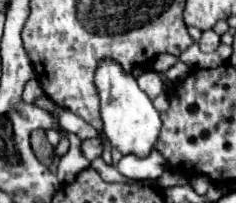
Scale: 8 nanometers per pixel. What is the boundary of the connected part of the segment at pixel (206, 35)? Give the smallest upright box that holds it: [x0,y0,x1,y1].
[200,31,220,53]

